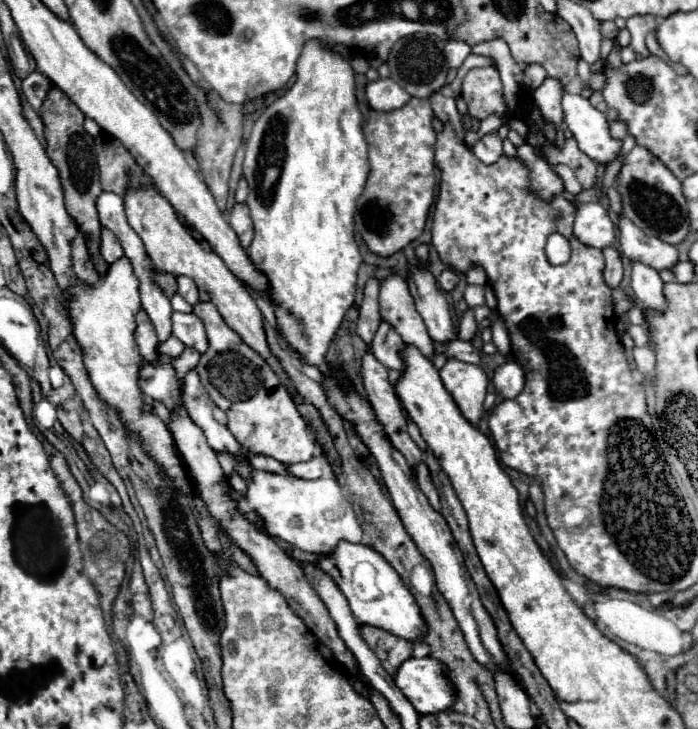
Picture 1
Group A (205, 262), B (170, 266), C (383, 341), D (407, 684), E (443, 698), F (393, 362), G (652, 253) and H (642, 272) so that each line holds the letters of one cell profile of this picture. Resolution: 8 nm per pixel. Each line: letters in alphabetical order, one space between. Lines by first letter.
A B
C F
D E
G
H

